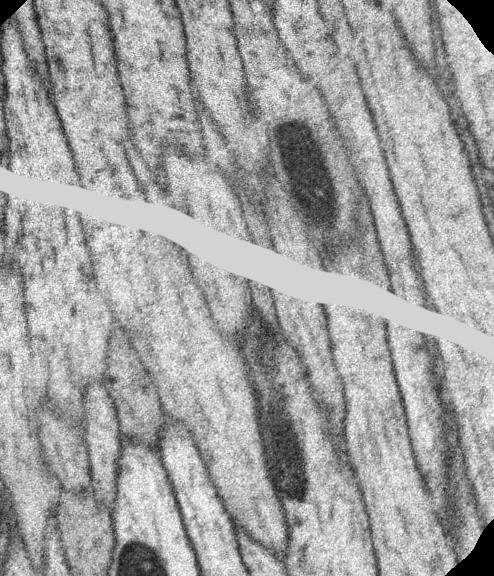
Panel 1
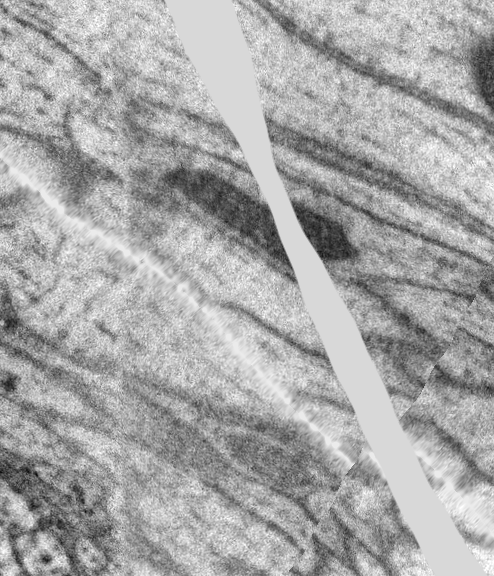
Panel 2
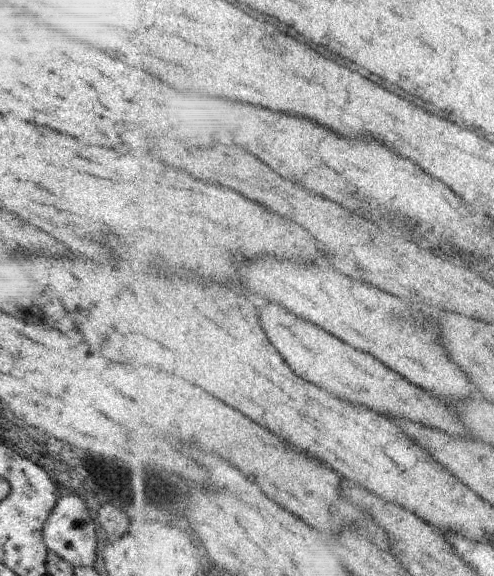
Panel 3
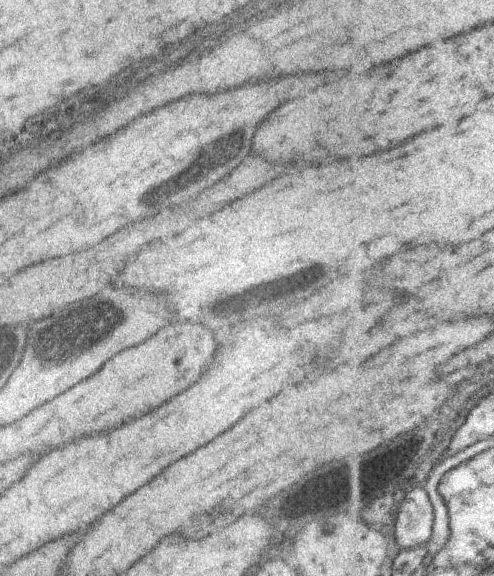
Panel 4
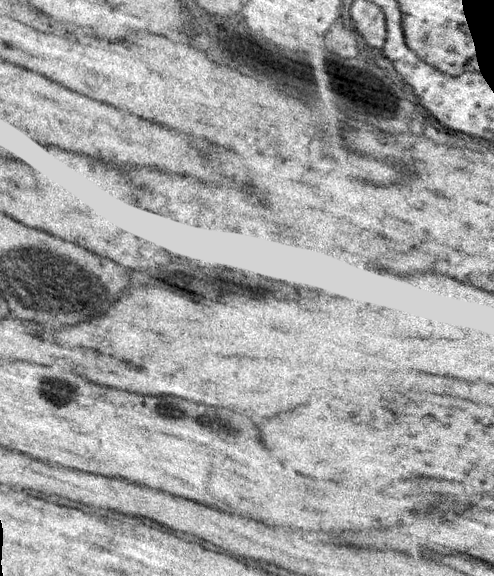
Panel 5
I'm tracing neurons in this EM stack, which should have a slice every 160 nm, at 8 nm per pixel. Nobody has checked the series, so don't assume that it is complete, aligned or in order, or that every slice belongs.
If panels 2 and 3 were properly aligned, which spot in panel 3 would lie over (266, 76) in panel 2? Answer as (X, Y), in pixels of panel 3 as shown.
(257, 83)

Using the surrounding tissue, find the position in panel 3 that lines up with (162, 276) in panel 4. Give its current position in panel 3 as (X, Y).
(331, 276)

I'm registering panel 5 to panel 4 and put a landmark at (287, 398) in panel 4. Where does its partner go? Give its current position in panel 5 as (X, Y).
(270, 156)

